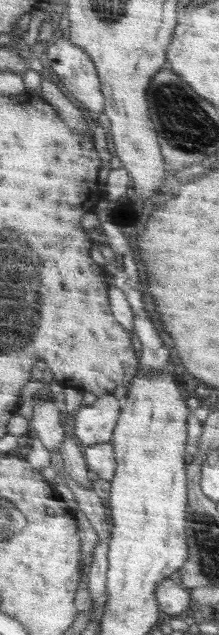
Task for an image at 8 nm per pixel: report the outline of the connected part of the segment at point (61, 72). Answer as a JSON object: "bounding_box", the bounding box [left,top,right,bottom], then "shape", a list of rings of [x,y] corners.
{"bounding_box":[46,31,105,119],"shape":[[[58,31],[46,51],[48,57],[52,60],[51,67],[57,73],[59,83],[63,85],[63,89],[67,89],[67,93],[73,95],[72,100],[92,119],[100,112],[103,112],[105,105],[104,94],[100,88],[101,84],[95,63],[89,57],[89,54],[85,53],[84,49],[75,45],[68,37],[61,35]]]}

